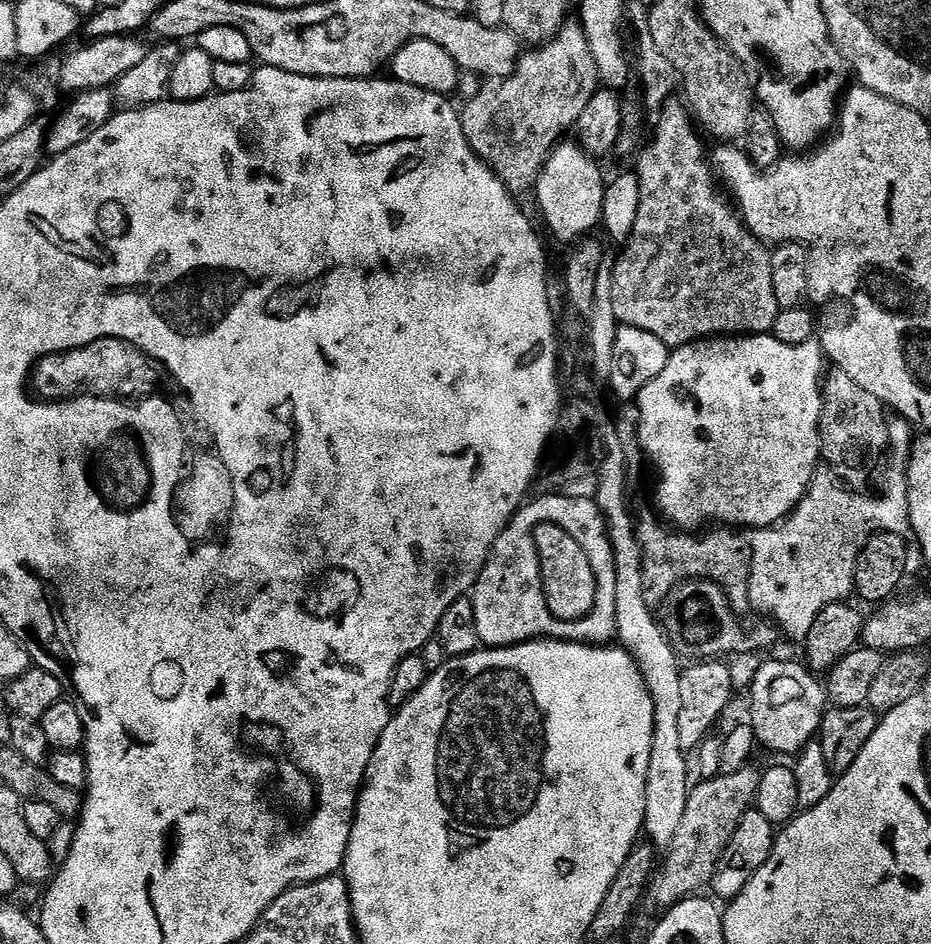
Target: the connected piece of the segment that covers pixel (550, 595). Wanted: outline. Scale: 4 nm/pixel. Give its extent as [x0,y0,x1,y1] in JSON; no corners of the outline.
[532,523,597,622]

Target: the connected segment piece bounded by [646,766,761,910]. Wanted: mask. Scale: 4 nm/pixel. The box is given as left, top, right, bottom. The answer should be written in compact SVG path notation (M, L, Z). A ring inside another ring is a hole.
M749 766L734 770L734 774L700 780L697 788L695 785L689 791L686 814L682 814L678 834L674 834L672 845L663 853L662 863L655 869L646 893L654 907L659 910L673 908L679 900L697 895L704 890L700 888L707 889L711 885L726 846L730 846L730 838L734 838L734 830L738 830L740 820L753 807L760 785L760 773L759 767Z

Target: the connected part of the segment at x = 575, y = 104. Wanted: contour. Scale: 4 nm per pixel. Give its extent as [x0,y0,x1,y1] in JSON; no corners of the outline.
[460,22,602,194]

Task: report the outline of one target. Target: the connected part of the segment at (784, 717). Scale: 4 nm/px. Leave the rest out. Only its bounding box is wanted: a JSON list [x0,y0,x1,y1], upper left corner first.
[750,660,830,758]

